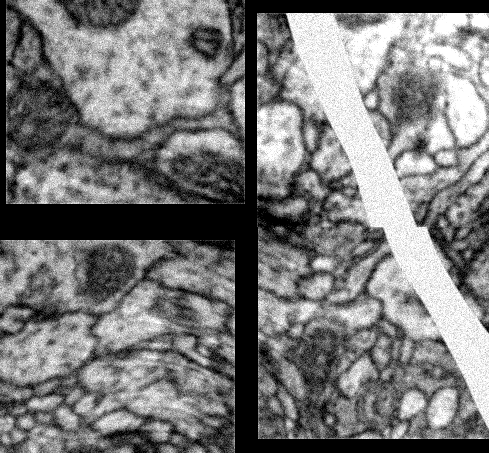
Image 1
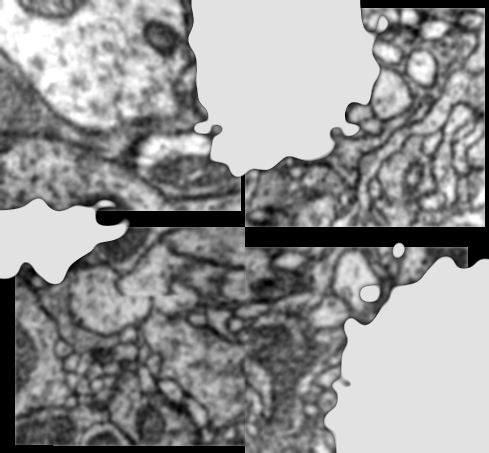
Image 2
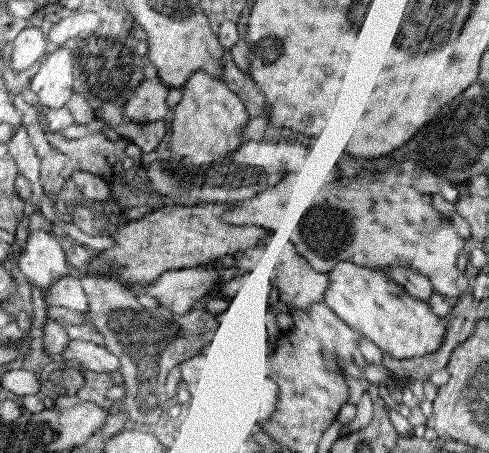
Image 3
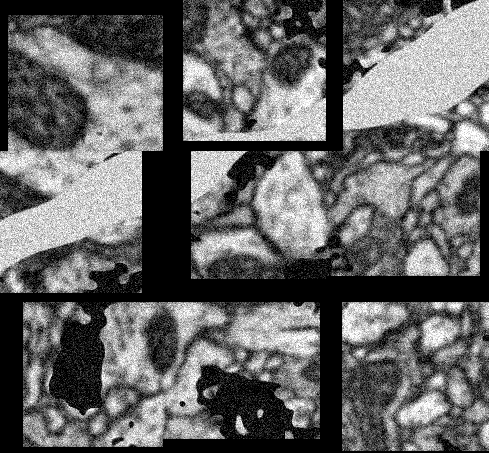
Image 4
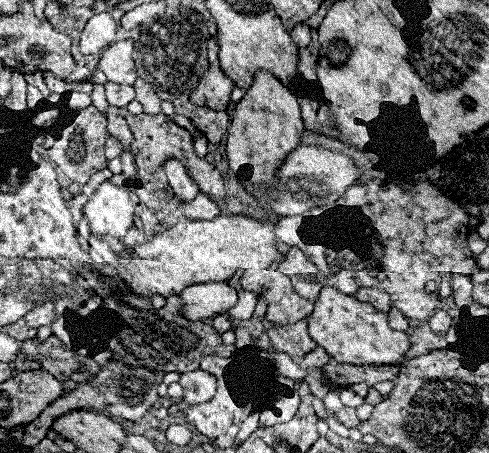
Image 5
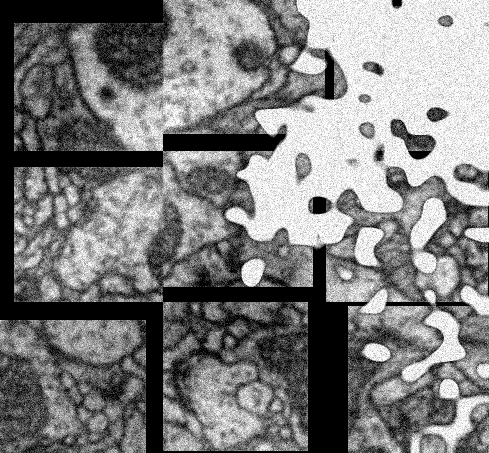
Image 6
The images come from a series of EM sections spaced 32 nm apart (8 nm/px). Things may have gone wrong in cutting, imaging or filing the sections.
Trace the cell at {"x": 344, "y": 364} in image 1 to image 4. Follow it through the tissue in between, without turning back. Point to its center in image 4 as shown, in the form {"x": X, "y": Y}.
{"x": 437, "y": 381}

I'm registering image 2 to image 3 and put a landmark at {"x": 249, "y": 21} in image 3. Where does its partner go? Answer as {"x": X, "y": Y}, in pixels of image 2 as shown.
{"x": 183, "y": 12}

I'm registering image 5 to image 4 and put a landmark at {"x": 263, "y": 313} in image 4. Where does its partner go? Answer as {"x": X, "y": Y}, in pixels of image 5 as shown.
{"x": 252, "y": 227}

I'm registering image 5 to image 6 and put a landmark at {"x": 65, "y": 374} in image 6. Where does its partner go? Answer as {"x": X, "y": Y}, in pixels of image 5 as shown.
{"x": 386, "y": 383}

